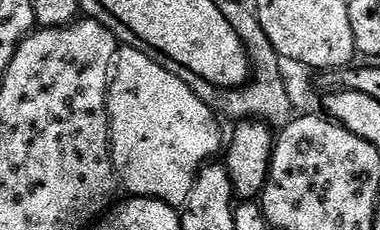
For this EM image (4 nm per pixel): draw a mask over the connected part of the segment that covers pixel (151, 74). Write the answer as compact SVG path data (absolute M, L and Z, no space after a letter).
M121 48L114 62L114 76L108 86L108 120L112 127L112 161L116 165L118 181L134 197L154 197L173 207L184 207L191 195L192 185L202 166L216 152L221 152L220 125L206 103L195 97L190 87L160 67L155 58L148 58L145 50Z

